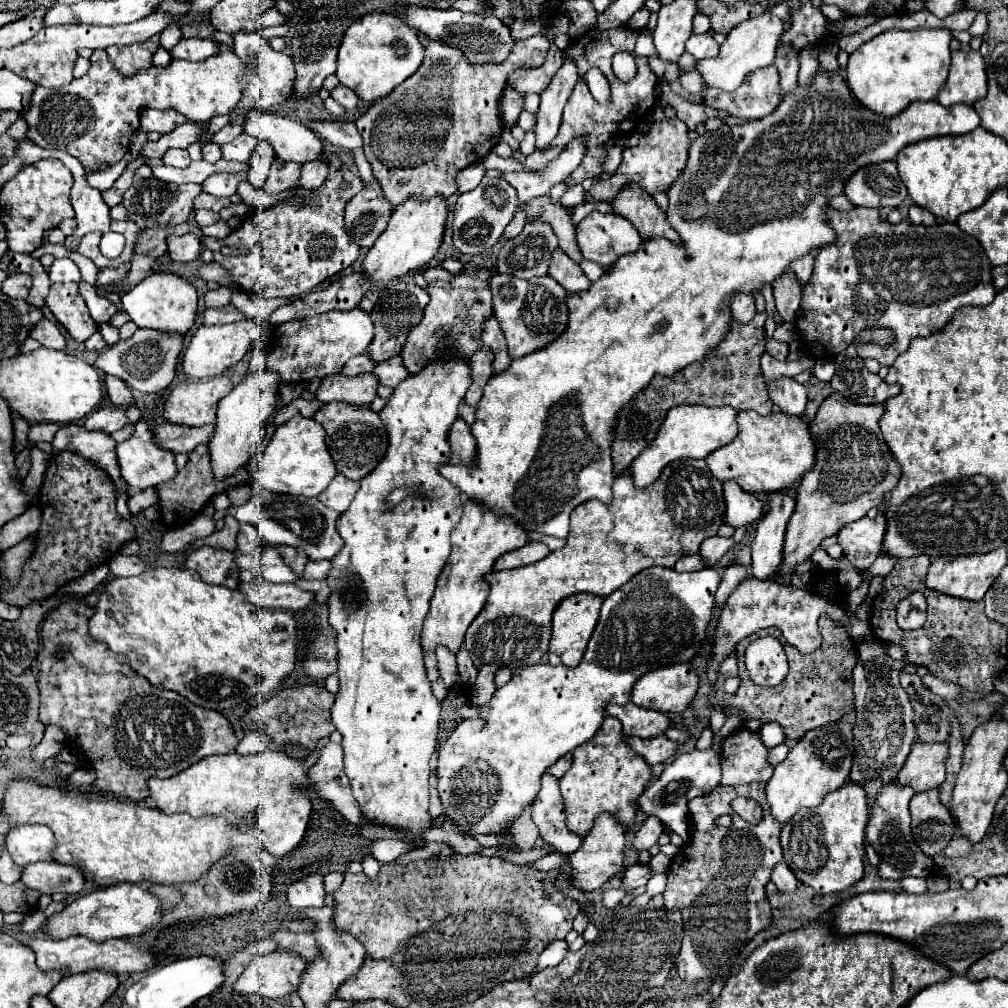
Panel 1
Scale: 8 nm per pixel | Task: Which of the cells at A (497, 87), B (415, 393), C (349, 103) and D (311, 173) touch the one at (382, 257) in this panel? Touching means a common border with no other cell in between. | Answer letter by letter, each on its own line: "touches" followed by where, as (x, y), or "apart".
A: touches (422, 197)
B: apart
C: apart
D: apart

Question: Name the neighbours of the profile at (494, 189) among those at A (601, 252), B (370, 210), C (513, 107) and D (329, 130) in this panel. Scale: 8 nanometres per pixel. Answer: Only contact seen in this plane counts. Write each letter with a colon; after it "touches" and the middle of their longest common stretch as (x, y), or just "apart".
A: apart
B: apart
C: apart
D: apart

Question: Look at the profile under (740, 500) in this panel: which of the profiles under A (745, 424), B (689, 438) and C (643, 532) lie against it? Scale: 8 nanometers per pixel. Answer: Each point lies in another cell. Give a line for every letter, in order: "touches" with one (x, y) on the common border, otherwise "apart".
A: touches (740, 487)
B: apart
C: touches (724, 502)

